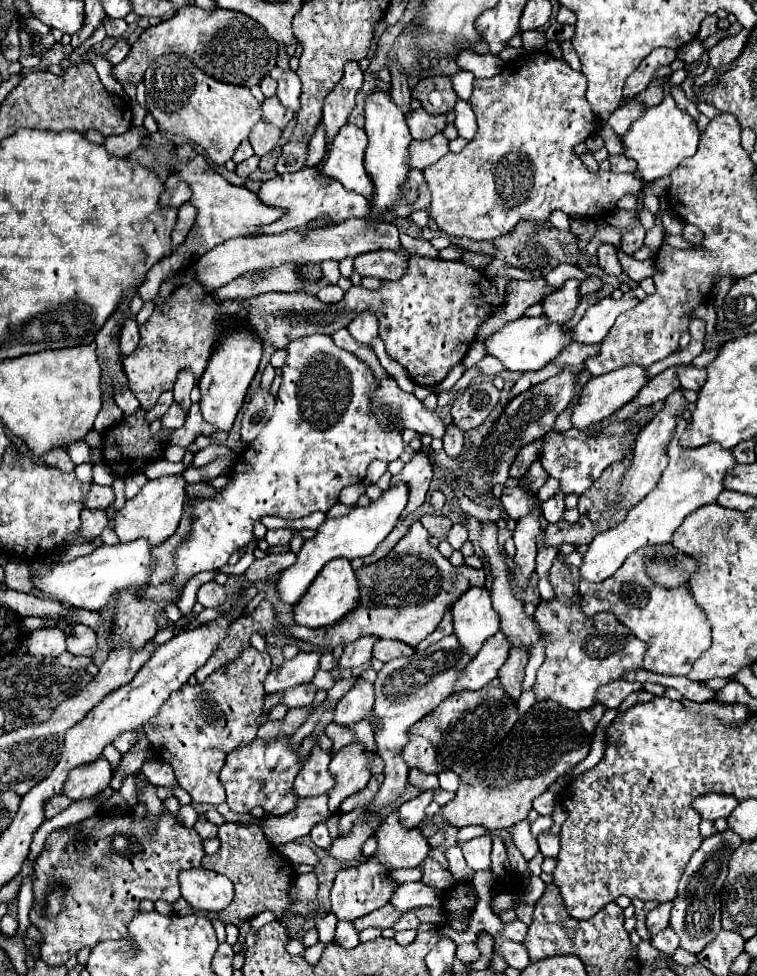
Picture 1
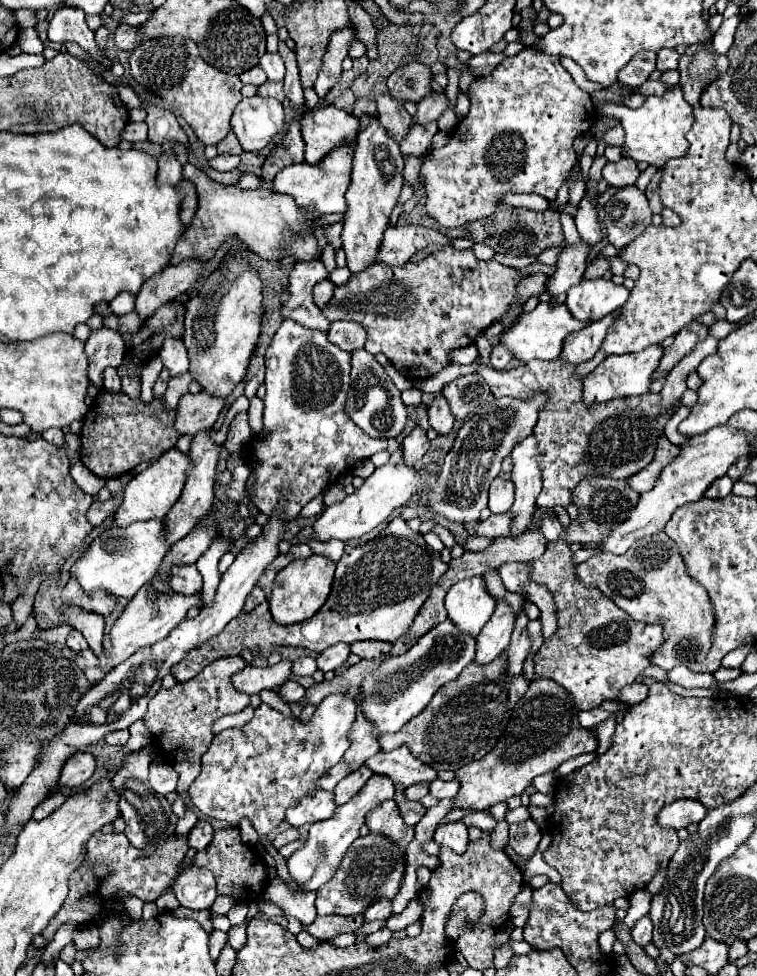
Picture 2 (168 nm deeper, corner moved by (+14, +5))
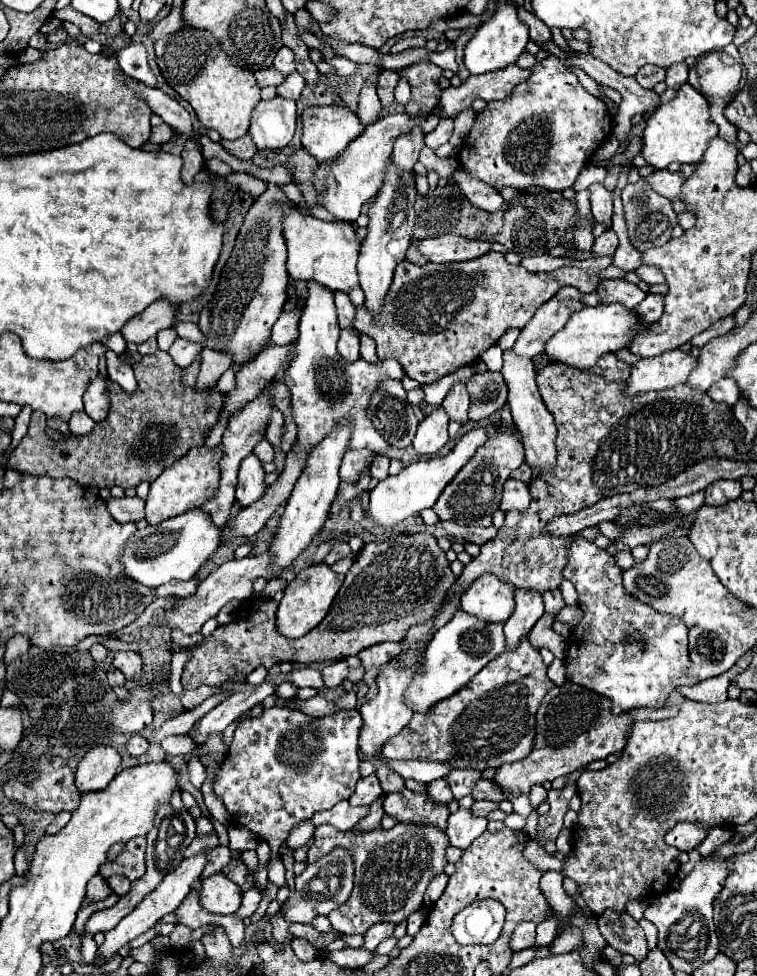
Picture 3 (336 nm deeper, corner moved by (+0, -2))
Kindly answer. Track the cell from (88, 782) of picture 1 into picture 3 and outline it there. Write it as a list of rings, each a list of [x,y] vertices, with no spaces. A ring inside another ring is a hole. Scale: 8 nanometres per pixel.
[[[97,745],[85,753],[75,771],[75,785],[81,793],[101,791],[117,775],[121,755],[109,745]]]

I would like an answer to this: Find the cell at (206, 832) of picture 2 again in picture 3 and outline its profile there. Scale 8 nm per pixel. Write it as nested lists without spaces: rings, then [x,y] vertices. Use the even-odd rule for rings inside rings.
[[[221,845],[215,847],[215,849],[211,851],[211,855],[209,855],[209,865],[205,867],[201,879],[209,877],[209,875],[213,875],[213,873],[219,873],[229,861],[231,861],[231,851],[229,851],[229,847],[221,847]]]

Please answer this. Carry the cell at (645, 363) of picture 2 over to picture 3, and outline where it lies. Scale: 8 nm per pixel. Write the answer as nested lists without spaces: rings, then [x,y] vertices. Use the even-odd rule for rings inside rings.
[[[681,349],[641,359],[633,365],[631,375],[625,383],[625,393],[645,393],[645,391],[663,391],[687,381],[689,373],[697,367],[697,357]]]

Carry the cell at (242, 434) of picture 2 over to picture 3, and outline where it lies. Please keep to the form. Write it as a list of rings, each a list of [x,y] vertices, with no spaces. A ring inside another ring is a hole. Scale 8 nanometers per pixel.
[[[251,453],[247,459],[243,459],[241,469],[239,469],[239,483],[237,483],[237,493],[235,499],[243,505],[249,507],[255,501],[259,501],[267,493],[267,483],[265,483],[265,471],[261,461]]]

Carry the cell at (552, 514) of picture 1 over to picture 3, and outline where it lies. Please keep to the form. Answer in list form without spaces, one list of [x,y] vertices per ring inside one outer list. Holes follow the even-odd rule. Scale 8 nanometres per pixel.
[[[581,535],[571,537],[571,547],[567,551],[567,557],[569,561],[563,569],[563,577],[575,585],[579,595],[579,607],[585,613],[585,617],[571,631],[569,637],[569,649],[565,657],[569,681],[609,697],[613,701],[615,715],[637,707],[663,707],[669,695],[677,687],[699,683],[695,677],[687,677],[685,673],[691,667],[691,659],[687,649],[687,627],[681,617],[659,613],[647,603],[641,603],[639,599],[629,595],[623,587],[623,579],[621,579],[623,571],[617,565],[615,557],[595,547],[593,543],[585,541]]]

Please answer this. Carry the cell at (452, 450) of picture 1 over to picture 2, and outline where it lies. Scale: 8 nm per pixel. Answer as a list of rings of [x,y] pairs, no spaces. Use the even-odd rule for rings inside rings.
[[[443,396],[435,398],[435,402],[429,406],[429,424],[431,424],[431,428],[439,436],[447,436],[451,432],[451,428],[453,428],[453,422],[455,422],[455,418],[453,418],[453,414],[449,410],[447,400]]]

